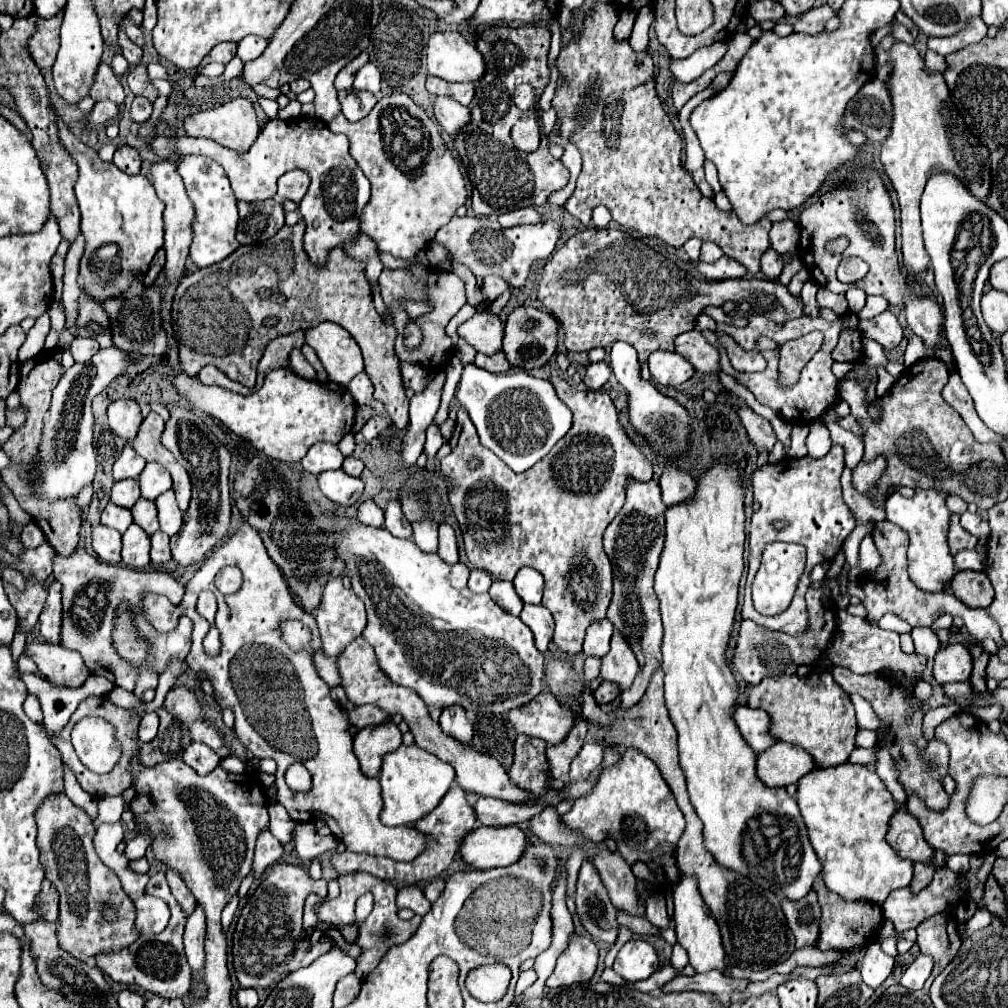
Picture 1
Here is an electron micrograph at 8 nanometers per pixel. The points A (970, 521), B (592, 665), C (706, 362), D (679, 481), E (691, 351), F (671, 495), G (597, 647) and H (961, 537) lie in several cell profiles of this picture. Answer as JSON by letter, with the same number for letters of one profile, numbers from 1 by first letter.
{"A":1,"B":2,"C":3,"D":4,"E":3,"F":4,"G":5,"H":6}

